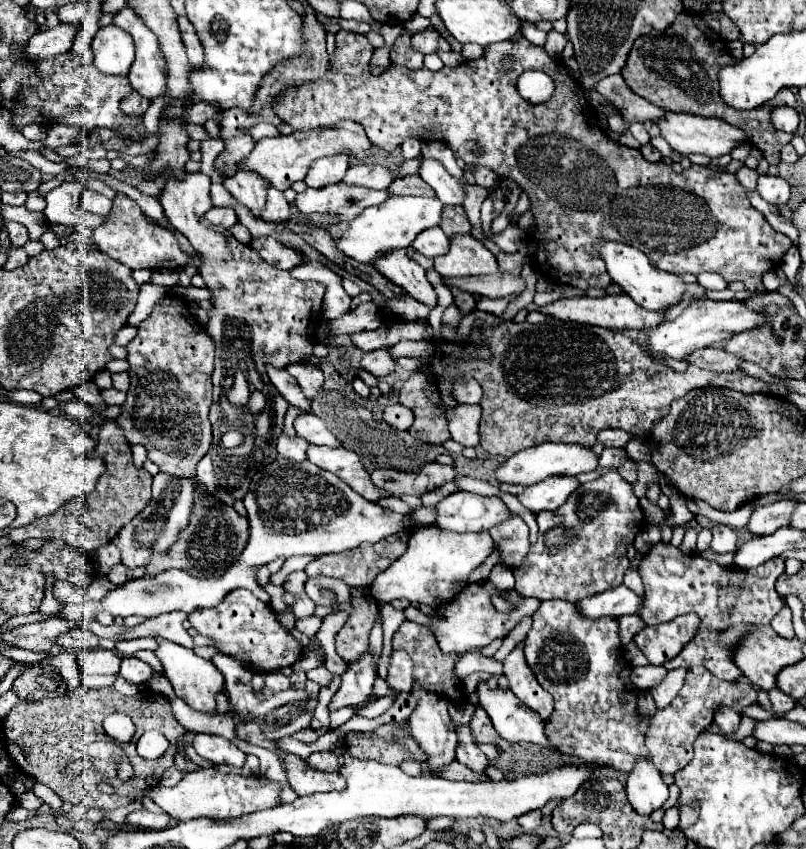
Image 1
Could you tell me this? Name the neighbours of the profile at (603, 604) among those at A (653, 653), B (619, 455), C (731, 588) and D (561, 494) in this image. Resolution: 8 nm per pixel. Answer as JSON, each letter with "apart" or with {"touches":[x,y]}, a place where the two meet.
{"A":"apart","B":"apart","C":{"touches":[641,605]},"D":"apart"}

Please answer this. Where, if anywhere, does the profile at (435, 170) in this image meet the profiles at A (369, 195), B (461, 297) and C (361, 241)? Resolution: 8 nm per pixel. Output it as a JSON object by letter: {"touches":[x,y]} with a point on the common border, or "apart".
{"A":"apart","B":"apart","C":{"touches":[439,199]}}

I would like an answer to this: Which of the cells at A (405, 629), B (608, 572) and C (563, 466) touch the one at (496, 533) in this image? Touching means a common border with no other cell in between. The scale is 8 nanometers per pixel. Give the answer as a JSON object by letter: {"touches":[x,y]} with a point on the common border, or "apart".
{"A":"apart","B":{"touches":[524,559]},"C":"apart"}

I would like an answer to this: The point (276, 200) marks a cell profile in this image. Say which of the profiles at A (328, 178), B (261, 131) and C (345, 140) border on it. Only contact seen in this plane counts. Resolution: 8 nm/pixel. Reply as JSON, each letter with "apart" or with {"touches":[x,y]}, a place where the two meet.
{"A":"apart","B":"apart","C":{"touches":[276,188]}}

